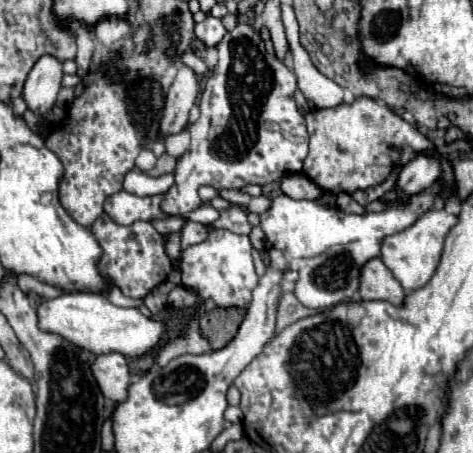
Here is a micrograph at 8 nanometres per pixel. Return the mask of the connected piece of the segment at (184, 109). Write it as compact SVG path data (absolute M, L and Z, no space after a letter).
M183 64L167 92L167 104L161 120L163 134L177 134L189 124L189 110L193 108L197 94L199 94L197 74Z

